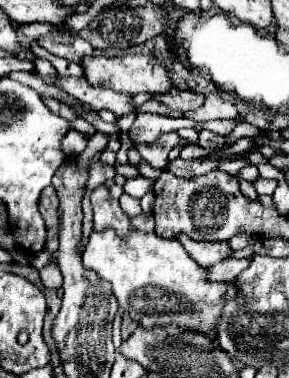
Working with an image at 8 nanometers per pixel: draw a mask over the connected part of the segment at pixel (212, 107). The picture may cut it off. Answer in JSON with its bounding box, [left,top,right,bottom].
[182,94,238,124]

